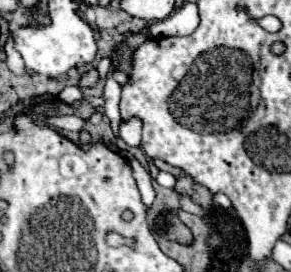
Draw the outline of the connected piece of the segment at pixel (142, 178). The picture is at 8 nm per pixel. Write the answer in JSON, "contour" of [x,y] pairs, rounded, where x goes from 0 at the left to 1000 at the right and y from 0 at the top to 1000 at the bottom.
{"contour":[[[457,585],[450,592],[450,614],[457,614],[457,643],[464,643],[464,665],[471,665],[471,680],[478,680],[478,702],[485,702],[485,724],[491,724],[491,746],[505,754],[505,761],[519,761],[526,754],[526,739],[533,739],[533,695],[526,695],[526,658],[519,658],[519,643],[512,643],[512,629],[471,592],[471,585]]]}

